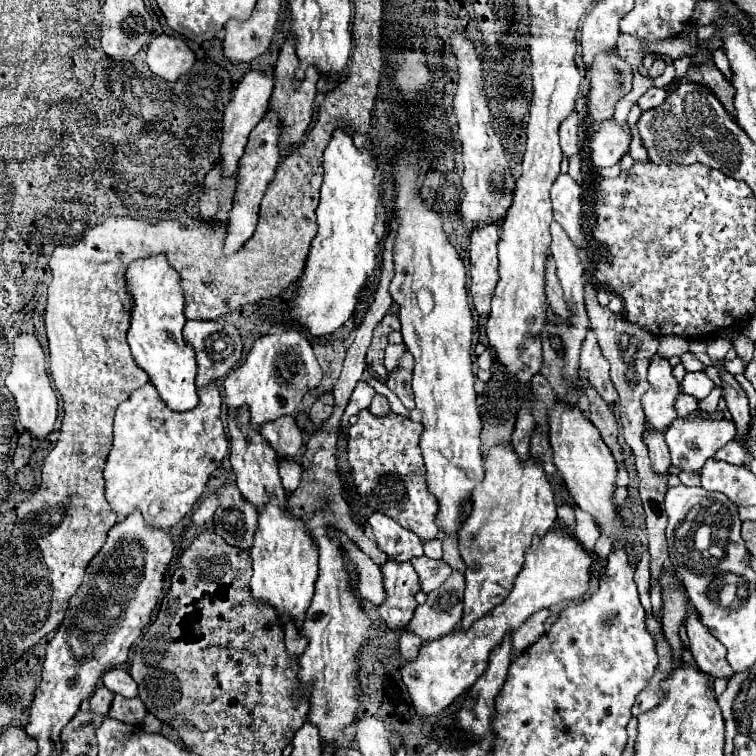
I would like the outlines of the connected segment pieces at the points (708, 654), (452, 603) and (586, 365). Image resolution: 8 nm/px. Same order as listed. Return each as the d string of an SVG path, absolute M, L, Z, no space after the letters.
M691 608L691 616L687 616L687 634L691 642L691 654L699 668L713 678L727 678L731 680L735 670L725 660L725 648L719 644L703 624L699 624L699 616Z
M453 570L443 586L433 590L423 606L417 606L411 620L411 632L425 642L453 632L463 616L463 590L465 576Z
M593 330L587 332L585 344L581 348L579 370L581 370L581 376L593 386L593 390L607 404L615 404L617 402L617 392L615 392L615 388L611 384L611 378L609 378L609 364L603 358L603 354L599 352L599 342L595 340Z

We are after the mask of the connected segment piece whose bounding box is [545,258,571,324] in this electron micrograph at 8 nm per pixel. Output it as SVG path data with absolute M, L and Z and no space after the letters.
M551 258L547 262L547 286L545 286L545 290L547 290L547 300L549 300L551 310L561 318L563 324L567 324L569 318L571 318L571 312L569 312L569 306L567 306L567 302L563 298L561 284L559 284L559 280L555 276L555 262Z

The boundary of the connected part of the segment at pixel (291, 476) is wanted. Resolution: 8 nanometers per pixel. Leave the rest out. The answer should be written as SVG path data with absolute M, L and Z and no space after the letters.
M281 460L279 462L279 476L281 476L281 482L283 482L283 488L285 492L293 492L297 486L299 486L299 480L301 480L301 466L295 464L293 460Z

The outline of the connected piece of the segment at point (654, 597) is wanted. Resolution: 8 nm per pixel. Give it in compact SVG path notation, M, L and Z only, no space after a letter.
M658 579L655 580L655 582L653 582L650 598L651 604L653 606L652 612L658 620L661 620L662 596L661 596L661 586L659 584Z

